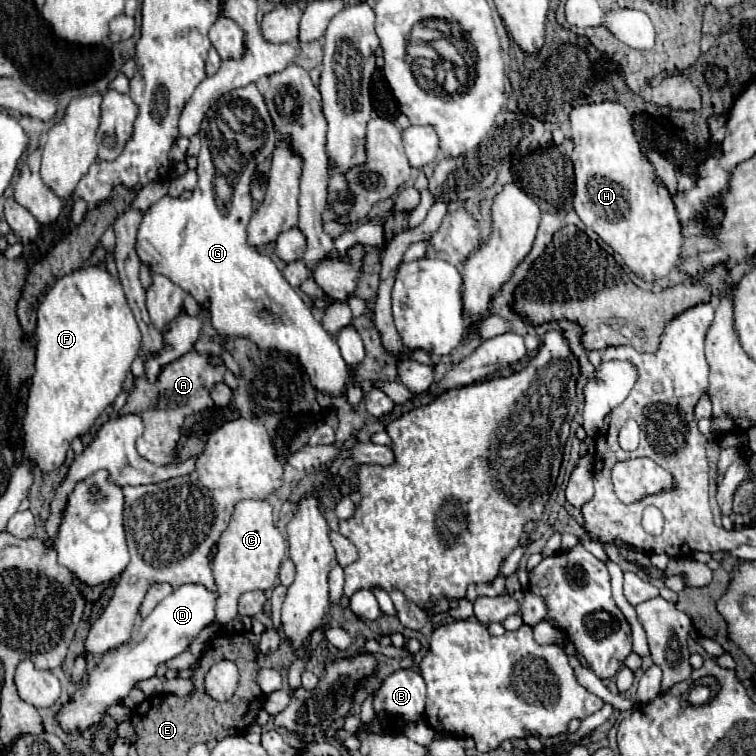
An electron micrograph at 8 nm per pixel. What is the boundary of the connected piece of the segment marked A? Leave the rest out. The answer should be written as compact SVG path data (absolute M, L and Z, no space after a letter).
M192 350L182 358L178 358L176 362L168 364L154 384L150 384L146 376L134 380L132 394L122 410L130 410L144 420L146 430L136 442L136 448L142 458L158 466L164 466L170 462L172 458L170 454L174 452L176 442L180 440L180 428L184 424L184 418L190 414L214 408L214 400L210 392L214 384L224 382L224 372L226 372L224 362L214 364L210 354L198 354L196 350Z

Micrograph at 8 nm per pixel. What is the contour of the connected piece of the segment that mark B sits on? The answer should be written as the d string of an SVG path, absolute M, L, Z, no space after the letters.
M398 670L390 674L374 696L374 712L378 718L402 718L416 722L424 718L426 684L418 672Z

